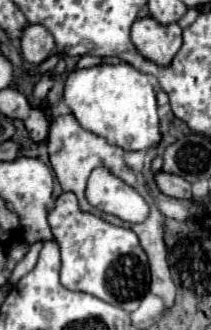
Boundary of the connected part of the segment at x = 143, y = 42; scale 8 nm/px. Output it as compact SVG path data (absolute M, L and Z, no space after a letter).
M141 17L131 27L131 41L145 59L157 65L169 65L181 47L181 27L177 23L163 25L153 17Z

